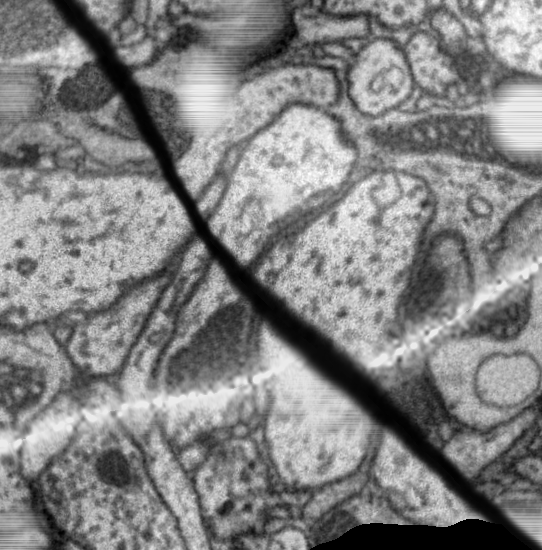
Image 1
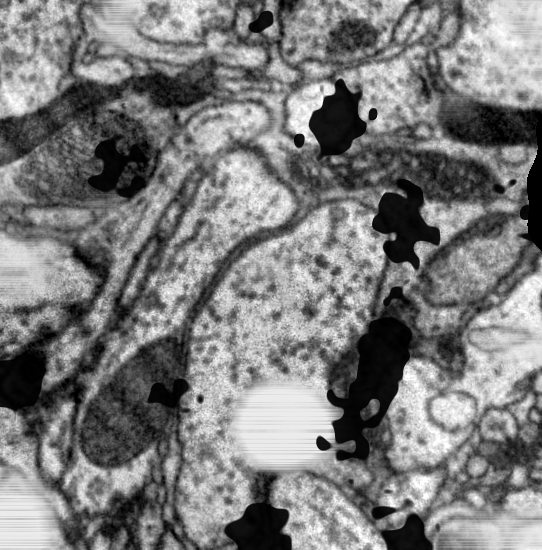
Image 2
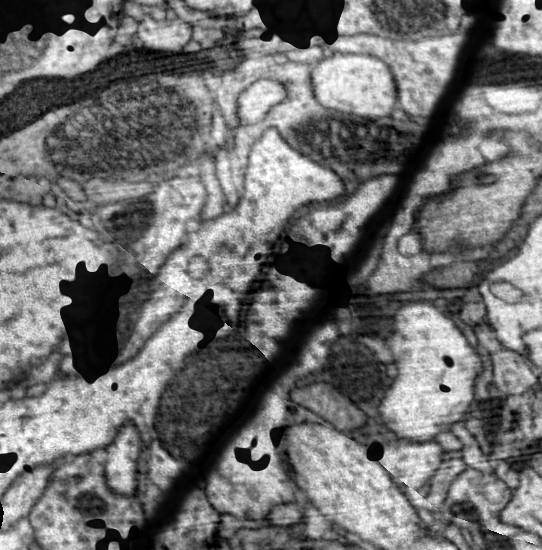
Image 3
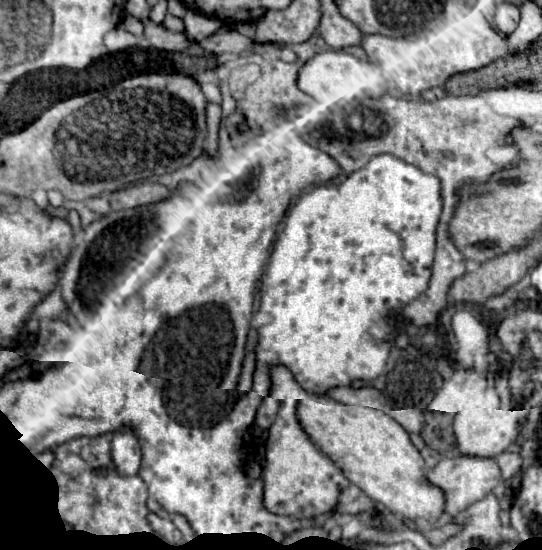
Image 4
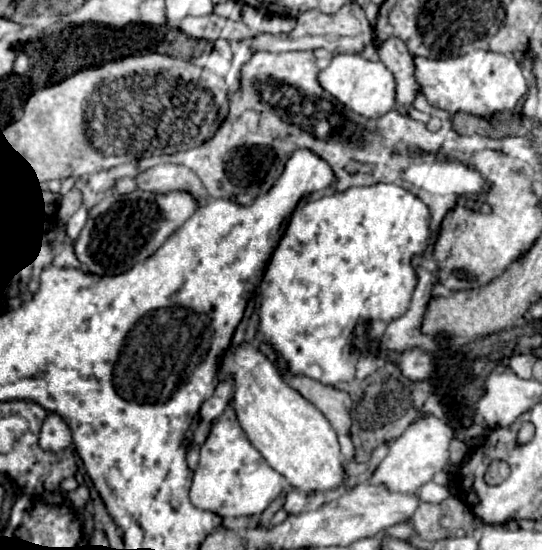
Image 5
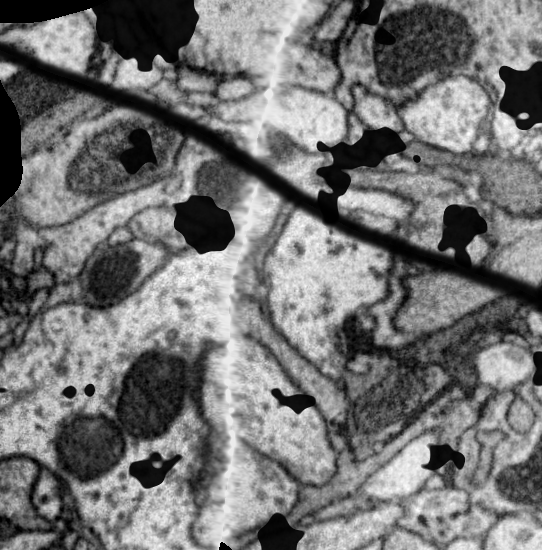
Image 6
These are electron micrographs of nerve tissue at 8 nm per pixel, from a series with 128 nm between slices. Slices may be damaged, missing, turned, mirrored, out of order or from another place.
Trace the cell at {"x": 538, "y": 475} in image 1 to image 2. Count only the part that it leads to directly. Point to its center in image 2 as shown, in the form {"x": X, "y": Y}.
{"x": 526, "y": 503}

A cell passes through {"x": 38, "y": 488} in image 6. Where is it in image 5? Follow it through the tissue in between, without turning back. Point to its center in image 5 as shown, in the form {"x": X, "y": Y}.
{"x": 56, "y": 436}

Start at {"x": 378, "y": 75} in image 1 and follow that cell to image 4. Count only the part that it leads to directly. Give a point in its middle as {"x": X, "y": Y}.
{"x": 340, "y": 81}

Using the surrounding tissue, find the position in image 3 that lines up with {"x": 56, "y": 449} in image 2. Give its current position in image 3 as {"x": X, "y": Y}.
{"x": 136, "y": 437}

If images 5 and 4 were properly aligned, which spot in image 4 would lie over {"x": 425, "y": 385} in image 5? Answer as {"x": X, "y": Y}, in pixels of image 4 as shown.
{"x": 443, "y": 361}

